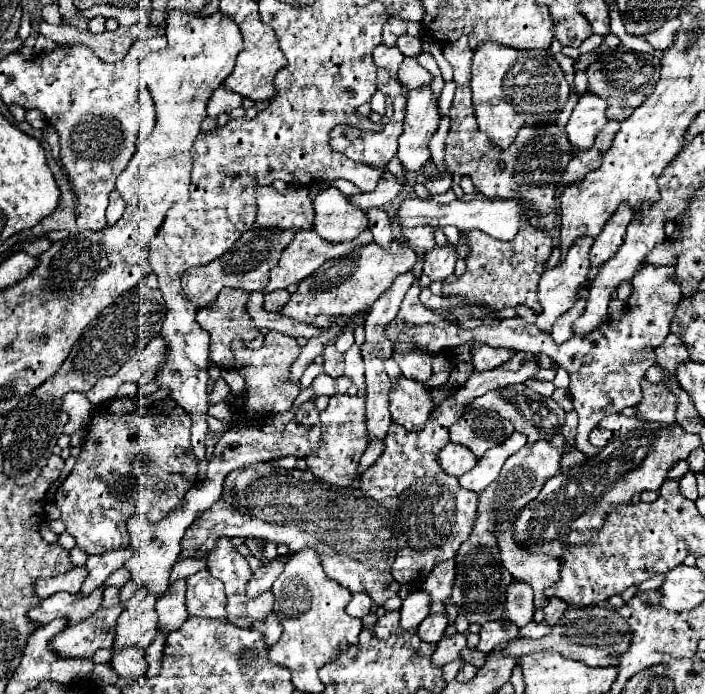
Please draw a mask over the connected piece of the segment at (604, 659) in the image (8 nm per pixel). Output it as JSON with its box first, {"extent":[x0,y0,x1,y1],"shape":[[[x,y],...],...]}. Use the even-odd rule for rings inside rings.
{"extent":[505,607,633,667],"shape":[[[581,607],[581,609],[569,609],[565,613],[565,619],[561,619],[559,625],[551,629],[549,635],[541,639],[515,639],[505,649],[505,655],[521,657],[535,651],[557,651],[569,659],[587,663],[589,667],[611,667],[619,665],[619,657],[629,649],[631,645],[633,629],[629,623],[615,611],[607,607]]]}

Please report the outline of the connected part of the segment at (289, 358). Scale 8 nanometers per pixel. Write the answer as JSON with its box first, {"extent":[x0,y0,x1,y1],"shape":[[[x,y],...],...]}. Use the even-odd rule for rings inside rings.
{"extent":[232,331,301,423],"shape":[[[269,331],[265,335],[265,343],[261,349],[251,351],[251,349],[239,349],[239,351],[247,351],[239,365],[235,365],[237,373],[245,379],[245,396],[237,396],[234,398],[232,408],[245,408],[247,411],[253,412],[253,416],[249,418],[249,423],[261,423],[258,420],[264,415],[273,416],[283,411],[289,411],[295,397],[301,391],[301,385],[291,381],[289,377],[289,369],[293,365],[293,361],[301,355],[301,347],[297,345],[297,341],[289,335],[283,335],[279,331]]]}

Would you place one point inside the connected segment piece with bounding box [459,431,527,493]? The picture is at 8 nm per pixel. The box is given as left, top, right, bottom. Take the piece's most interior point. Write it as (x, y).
(488, 467)

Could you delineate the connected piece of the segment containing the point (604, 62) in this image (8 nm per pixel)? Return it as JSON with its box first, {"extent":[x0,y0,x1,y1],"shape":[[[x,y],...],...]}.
{"extent":[587,45,661,121],"shape":[[[619,45],[613,51],[601,53],[599,61],[589,65],[589,69],[587,69],[589,91],[607,101],[607,105],[609,105],[607,119],[623,121],[631,115],[633,107],[637,107],[637,103],[641,103],[641,99],[645,99],[645,95],[649,95],[649,91],[653,89],[653,83],[657,83],[659,71],[661,71],[661,67],[659,67],[659,59],[655,55],[627,51],[623,45]]]}

